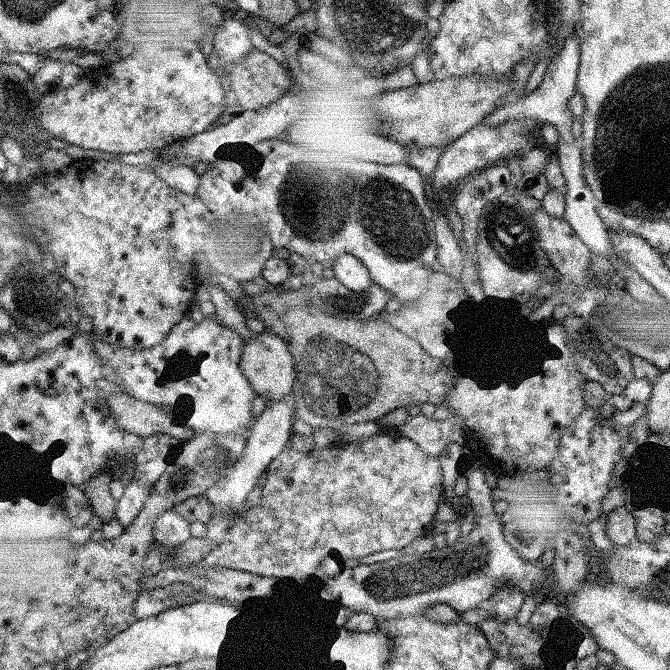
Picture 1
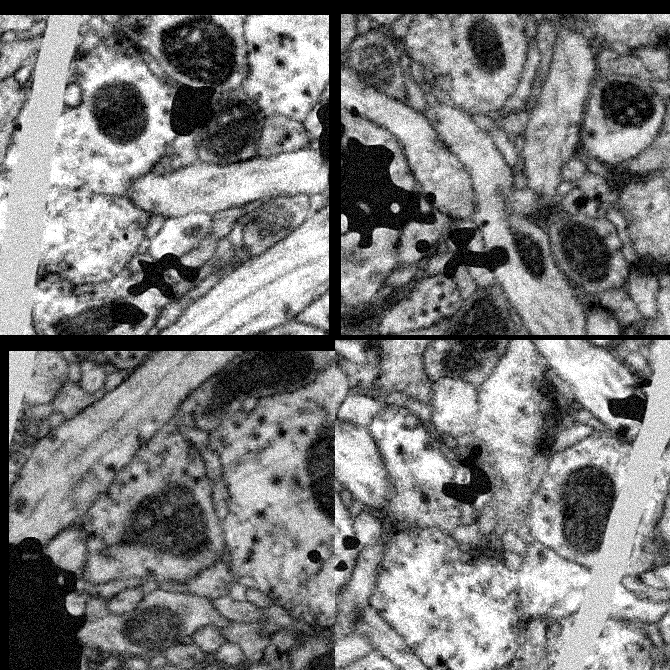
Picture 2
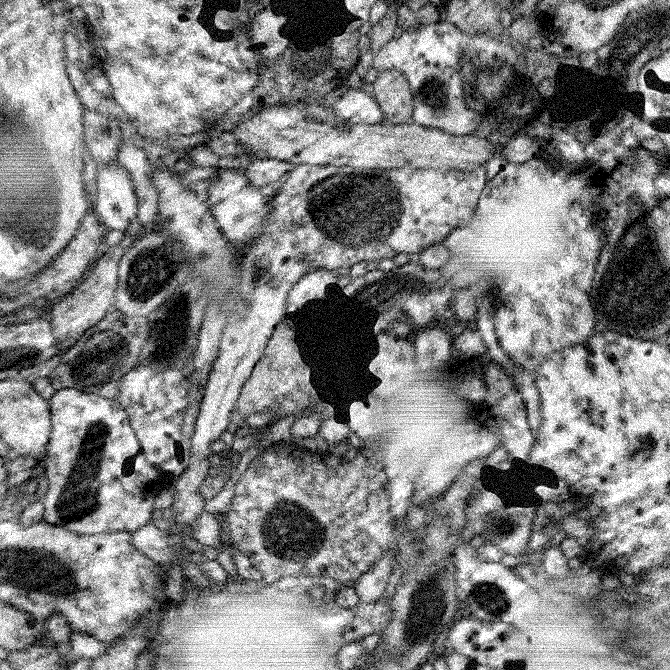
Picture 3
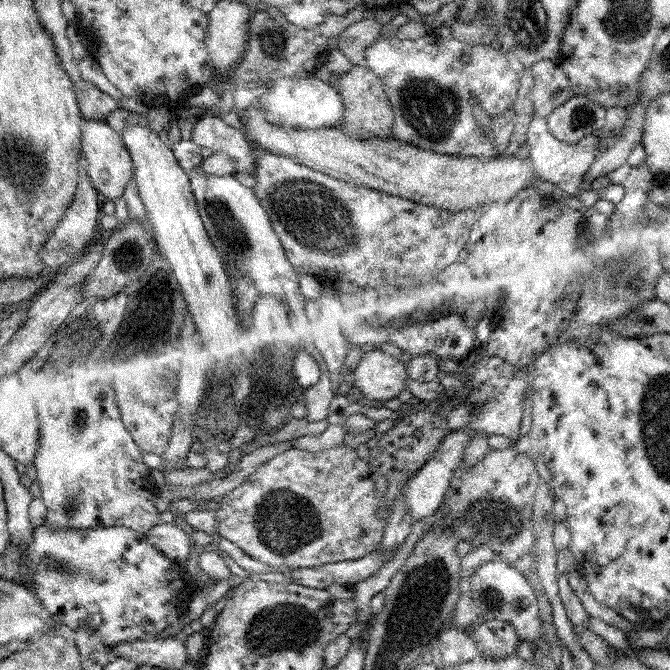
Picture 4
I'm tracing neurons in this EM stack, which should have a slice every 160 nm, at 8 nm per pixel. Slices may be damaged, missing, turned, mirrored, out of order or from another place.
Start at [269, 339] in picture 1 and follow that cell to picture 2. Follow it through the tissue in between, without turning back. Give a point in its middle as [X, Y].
[41, 377]

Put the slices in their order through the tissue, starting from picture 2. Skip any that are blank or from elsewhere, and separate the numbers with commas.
2, 4, 3, 1

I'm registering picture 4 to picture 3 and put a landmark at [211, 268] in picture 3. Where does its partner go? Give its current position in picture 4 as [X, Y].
[190, 249]

